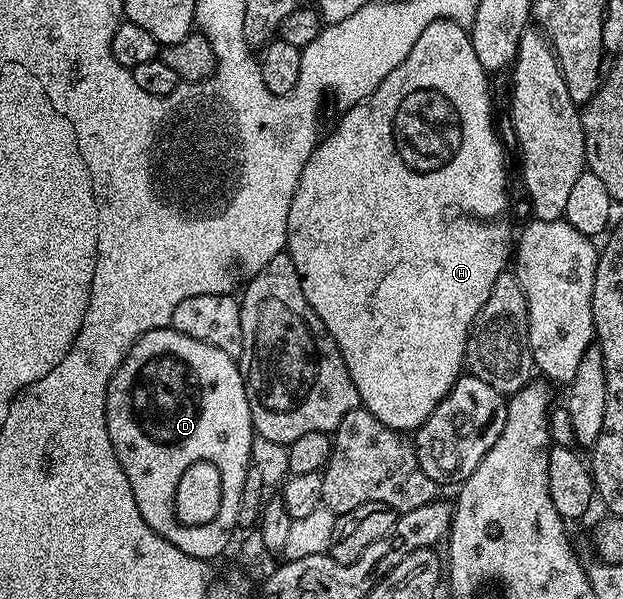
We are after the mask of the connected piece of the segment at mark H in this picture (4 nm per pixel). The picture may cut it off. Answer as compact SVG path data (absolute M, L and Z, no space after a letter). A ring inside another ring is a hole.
M452 19L433 21L425 33L417 37L417 45L409 49L409 57L405 57L405 61L401 61L401 65L397 65L397 69L393 69L381 85L377 85L369 98L346 108L340 114L343 116L339 124L315 144L311 156L303 163L303 172L299 174L299 184L289 205L285 253L293 265L297 265L297 277L301 277L305 301L313 305L313 313L321 317L337 349L341 349L349 377L353 377L353 385L357 385L361 406L373 413L377 421L389 425L389 429L404 433L418 431L464 370L471 322L477 317L481 305L489 301L493 281L497 281L513 255L513 231L511 235L511 223L507 220L507 171L503 168L503 143L491 120L491 87L487 78L489 72L477 59L468 28L454 23Z

